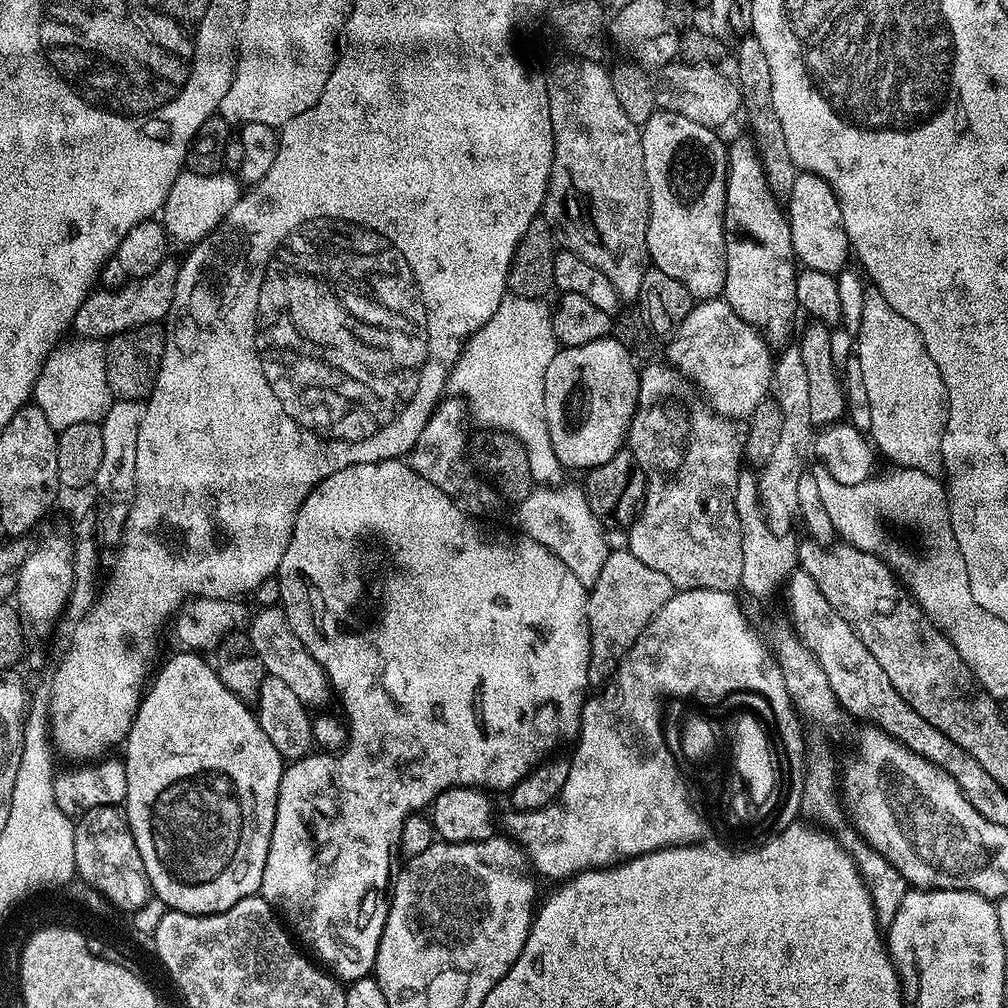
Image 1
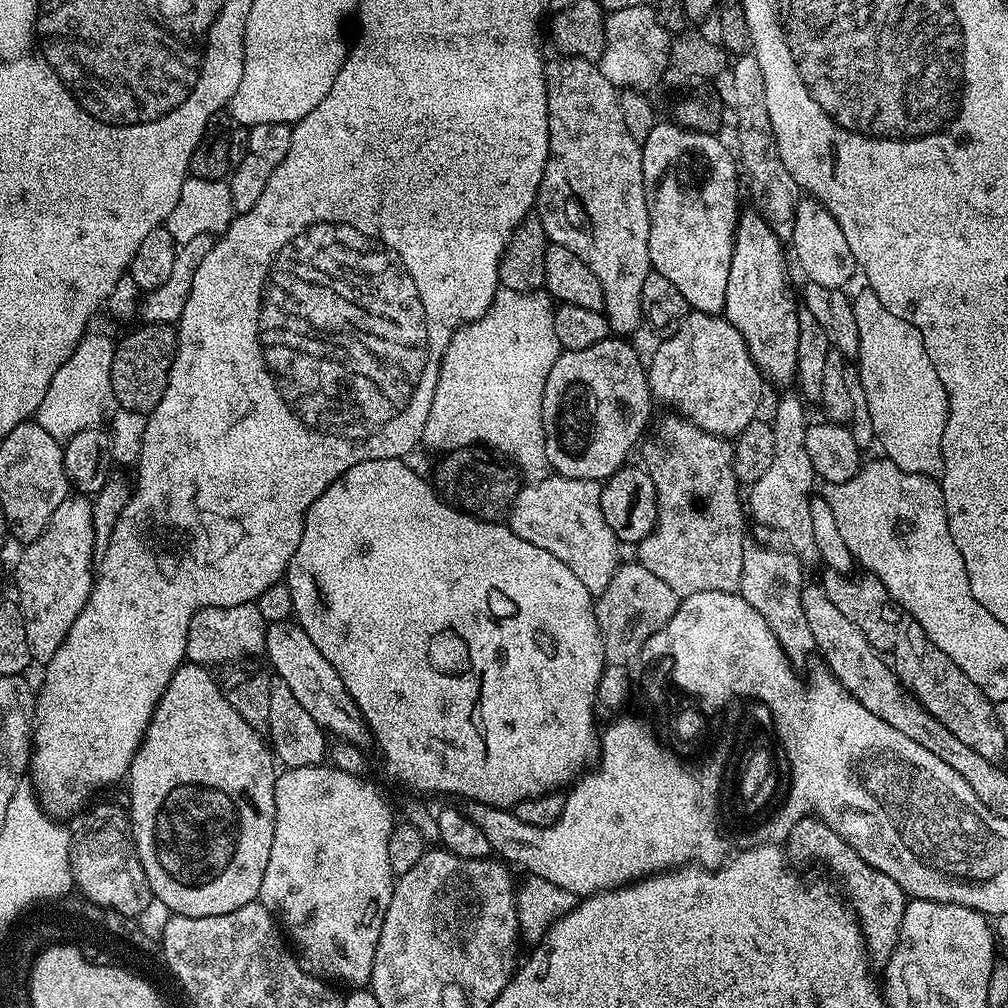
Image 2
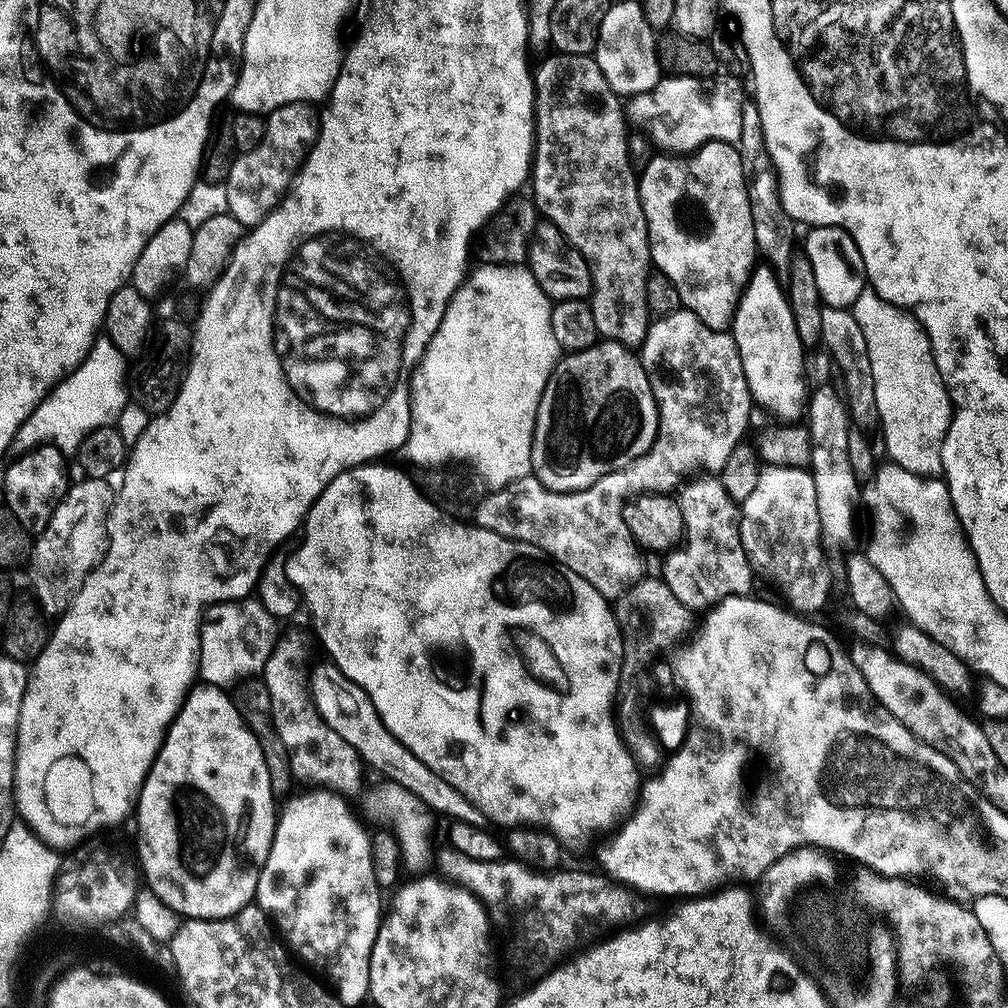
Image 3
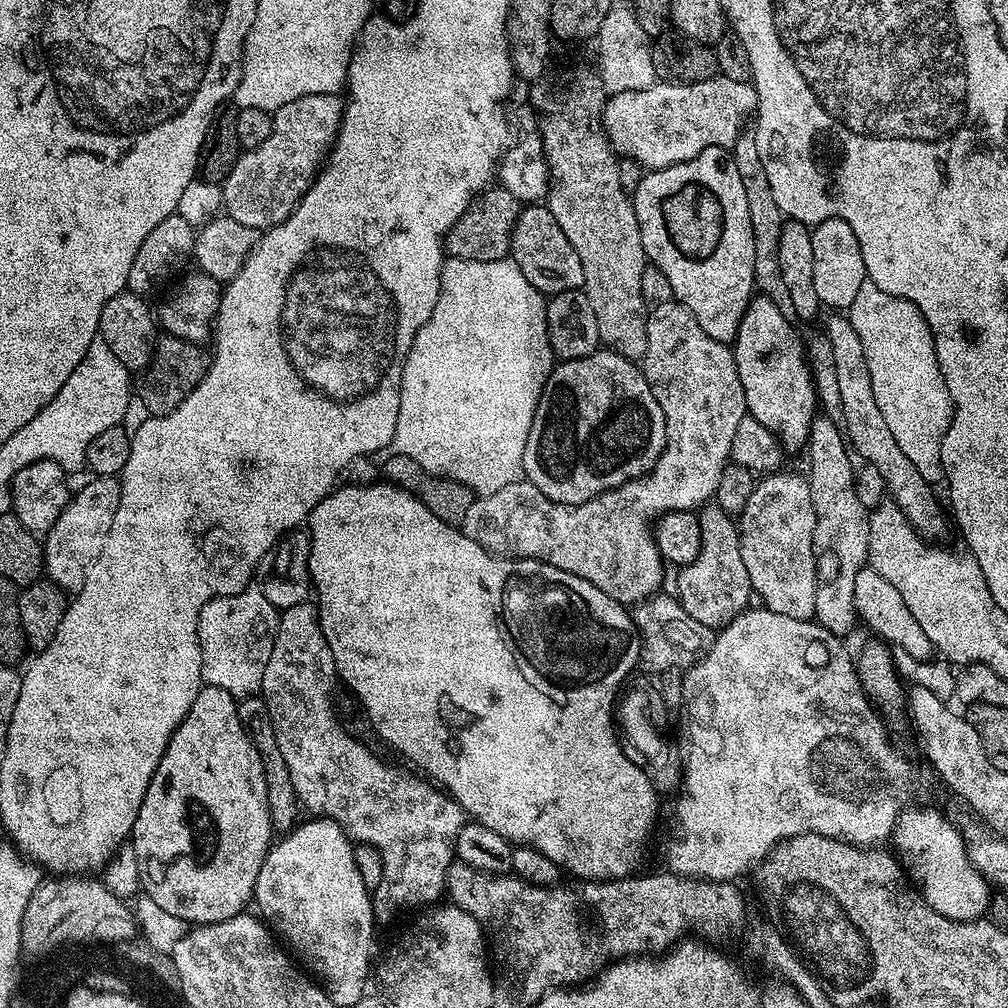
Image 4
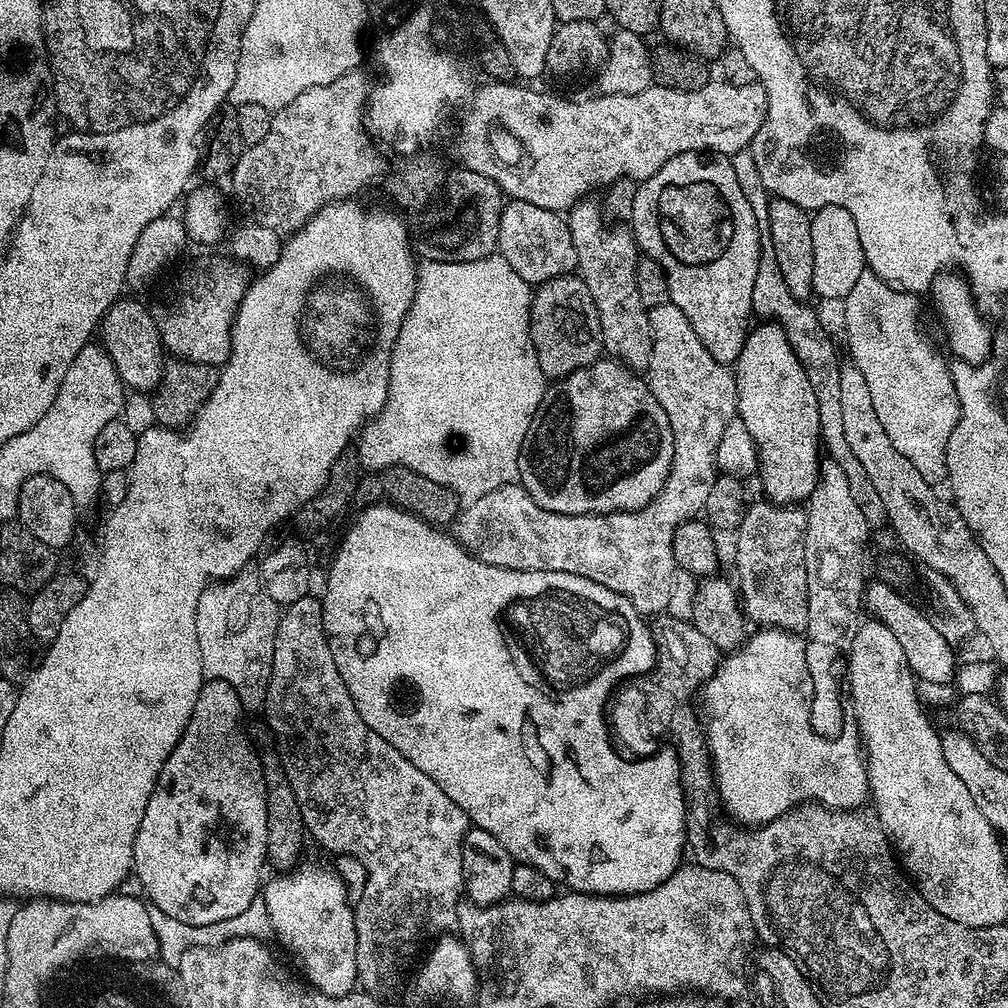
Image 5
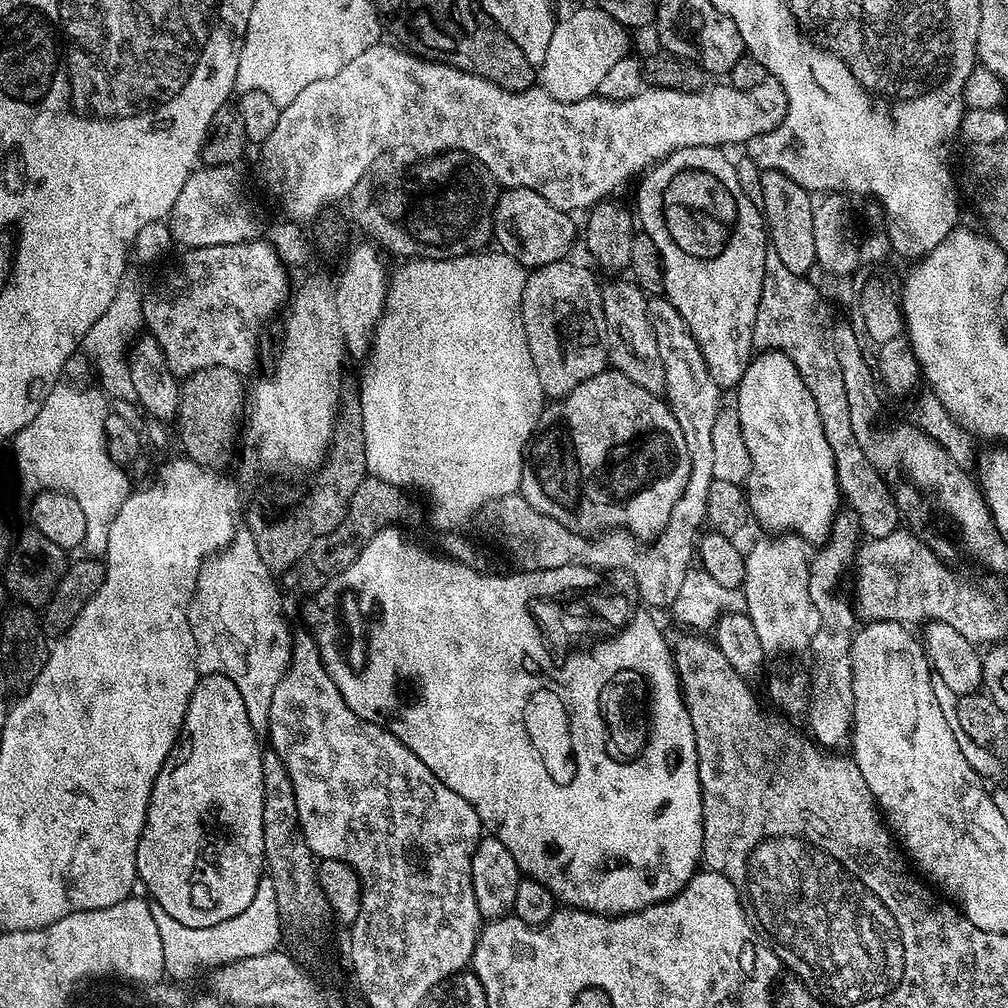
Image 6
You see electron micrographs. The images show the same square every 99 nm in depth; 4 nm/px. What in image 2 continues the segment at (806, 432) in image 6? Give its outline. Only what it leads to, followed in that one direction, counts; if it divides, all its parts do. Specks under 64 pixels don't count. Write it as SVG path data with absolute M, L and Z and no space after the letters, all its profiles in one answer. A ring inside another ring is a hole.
M741 211L732 239L730 282L726 282L723 315L742 334L752 360L765 381L793 383L798 354L798 296L788 285L788 264L784 261L785 245L759 212Z

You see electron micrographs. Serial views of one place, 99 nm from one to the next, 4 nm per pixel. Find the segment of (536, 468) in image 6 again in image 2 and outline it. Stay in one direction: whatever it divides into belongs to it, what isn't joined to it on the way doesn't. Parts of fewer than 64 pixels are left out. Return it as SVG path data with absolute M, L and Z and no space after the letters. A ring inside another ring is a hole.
M609 338L598 342L594 346L586 346L586 350L561 351L560 357L554 362L550 374L546 378L546 386L542 394L542 426L544 427L544 449L548 459L549 469L555 475L574 478L575 480L598 480L605 481L609 476L613 476L619 468L625 467L628 455L632 452L632 447L641 443L645 435L644 427L648 424L648 415L652 412L654 397L648 388L648 374L645 361L640 361L640 356L628 345L629 341L624 338Z

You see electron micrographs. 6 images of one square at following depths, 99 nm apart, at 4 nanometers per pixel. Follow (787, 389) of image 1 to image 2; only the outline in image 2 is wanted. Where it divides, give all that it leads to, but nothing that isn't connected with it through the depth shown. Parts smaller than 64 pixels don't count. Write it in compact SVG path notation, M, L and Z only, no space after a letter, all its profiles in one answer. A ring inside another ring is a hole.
M795 391L792 392L786 393L776 404L776 417L771 417L770 420L774 430L774 462L770 462L766 474L762 474L762 478L751 485L752 497L749 500L747 497L746 508L750 513L751 523L753 520L764 527L763 539L769 545L793 552L801 562L811 566L820 560L820 551L814 544L814 518L810 518L814 472L807 448L810 418L804 413L805 401Z

